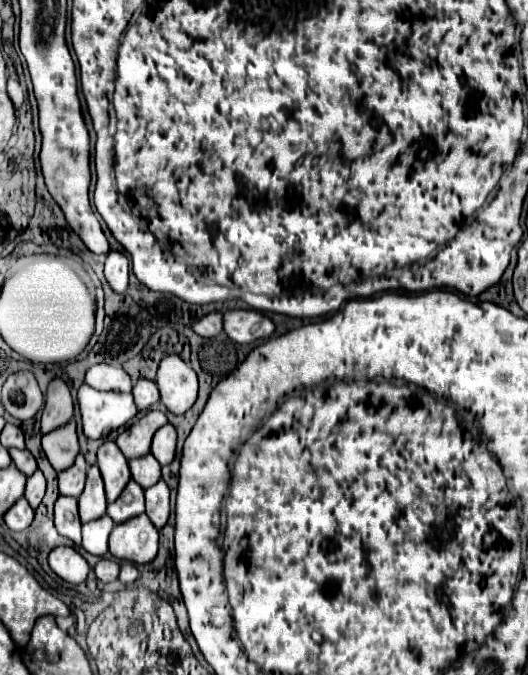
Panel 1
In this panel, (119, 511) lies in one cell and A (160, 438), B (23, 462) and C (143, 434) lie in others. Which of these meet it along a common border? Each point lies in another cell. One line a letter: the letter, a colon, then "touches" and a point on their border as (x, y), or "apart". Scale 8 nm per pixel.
A: apart
B: apart
C: apart

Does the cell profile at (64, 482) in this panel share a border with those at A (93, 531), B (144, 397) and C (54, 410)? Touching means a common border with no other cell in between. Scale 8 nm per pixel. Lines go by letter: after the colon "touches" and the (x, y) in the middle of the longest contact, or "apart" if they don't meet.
A: apart
B: apart
C: apart

